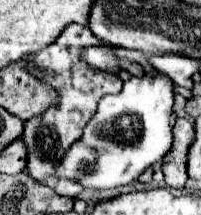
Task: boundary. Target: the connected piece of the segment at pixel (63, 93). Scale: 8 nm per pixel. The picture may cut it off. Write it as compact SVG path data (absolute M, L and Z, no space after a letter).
M71 23L69 27L63 29L63 33L57 37L55 43L51 43L43 51L37 51L35 55L29 55L25 59L25 63L33 61L39 67L47 67L47 71L51 71L51 79L43 79L43 75L37 79L41 79L43 83L47 83L49 87L55 87L55 91L59 91L59 103L55 107L49 107L43 115L37 115L35 119L29 119L23 123L21 139L25 141L25 147L27 147L25 171L33 179L37 179L37 182L51 187L55 193L65 195L65 197L79 197L83 187L79 187L79 183L75 183L71 179L55 177L57 163L61 163L61 157L69 151L71 143L75 143L83 137L83 127L95 115L99 99L109 93L119 93L121 85L123 85L123 81L119 77L107 75L107 71L95 71L95 67L87 67L87 63L83 63L83 59L79 59L79 51L83 51L83 47L93 47L99 43L101 41L95 39L95 35L91 35L89 27Z

